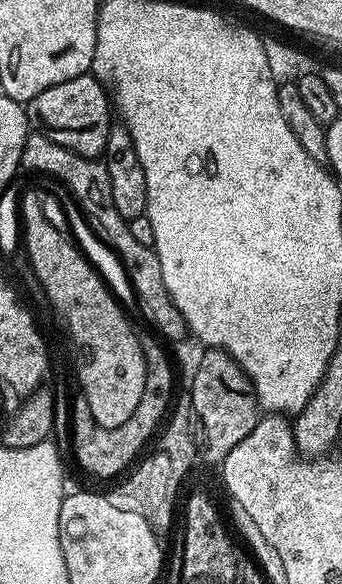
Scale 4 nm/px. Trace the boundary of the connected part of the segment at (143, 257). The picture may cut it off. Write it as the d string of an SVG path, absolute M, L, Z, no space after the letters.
M36 129L26 137L26 145L22 145L20 166L25 172L41 171L44 175L52 175L48 177L68 188L90 229L120 258L136 295L135 306L138 310L140 309L141 313L153 323L151 326L165 340L187 336L189 329L184 323L182 313L178 313L174 301L168 296L155 250L142 245L134 238L134 233L130 233L128 220L124 219L122 213L118 213L118 209L114 206L114 197L110 194L110 173L106 173L106 165L100 159L87 159L74 153L63 145L58 145L58 141L50 141L50 137L45 135L43 130Z

